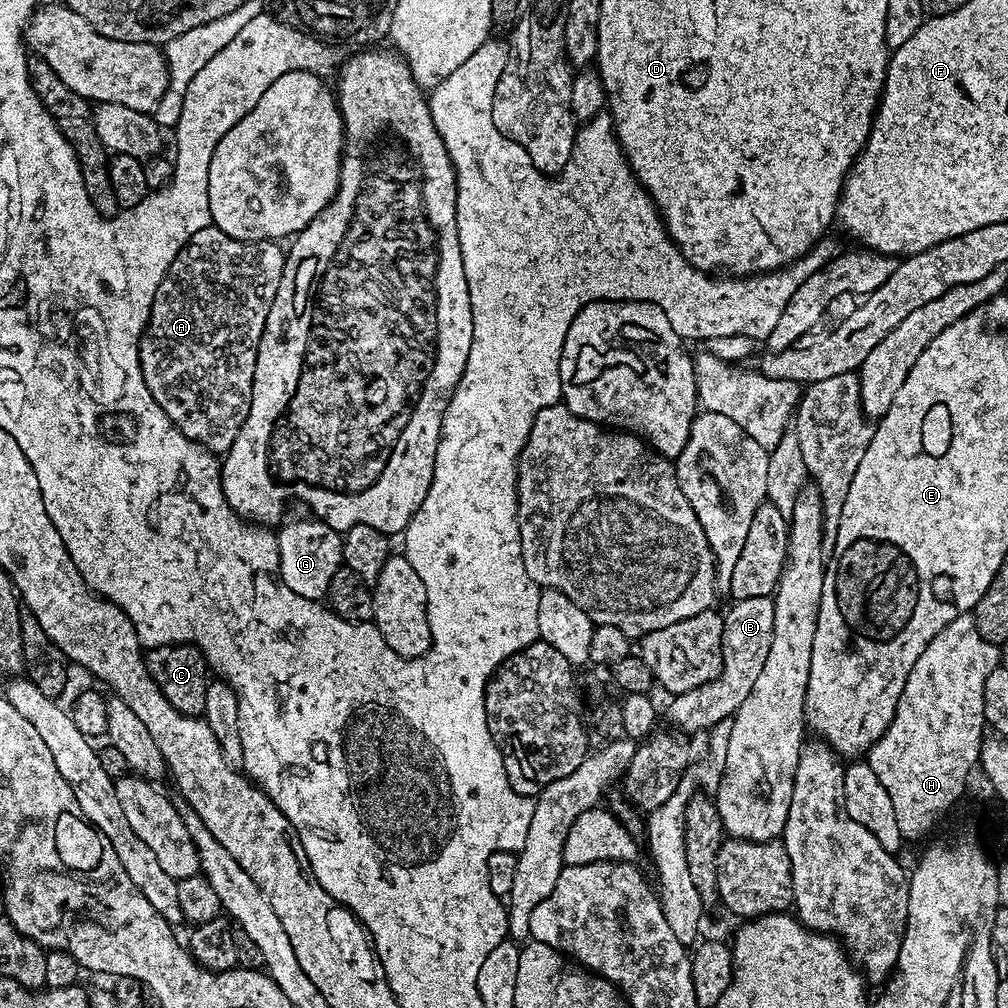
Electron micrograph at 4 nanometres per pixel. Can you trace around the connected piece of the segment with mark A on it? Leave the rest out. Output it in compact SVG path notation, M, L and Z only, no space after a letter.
M215 226L198 230L188 239L186 246L178 254L178 258L174 258L174 262L168 268L166 278L162 278L162 282L152 299L148 325L145 326L144 333L140 339L142 378L154 398L154 402L158 402L158 406L162 406L162 410L170 418L173 426L186 438L198 442L203 448L208 448L217 454L227 453L228 447L234 442L234 438L238 438L238 430L242 430L242 426L248 417L250 402L252 401L256 351L266 326L266 314L270 314L270 306L274 302L274 294L278 294L278 282L284 273L286 252L283 247L281 249L280 247L281 245L275 240L235 240L226 234L222 234L222 230L218 230Z

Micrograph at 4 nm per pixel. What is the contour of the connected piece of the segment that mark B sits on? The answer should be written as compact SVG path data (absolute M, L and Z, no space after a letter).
M772 596L762 598L748 598L735 601L732 608L727 610L724 616L724 637L722 638L722 662L723 668L716 680L706 682L689 692L681 692L673 695L668 704L668 720L677 724L684 732L707 733L716 723L729 719L736 715L736 711L746 702L750 690L754 690L754 682L762 675L762 669L766 667L766 657L770 654L770 642L774 642L774 606L775 599Z

